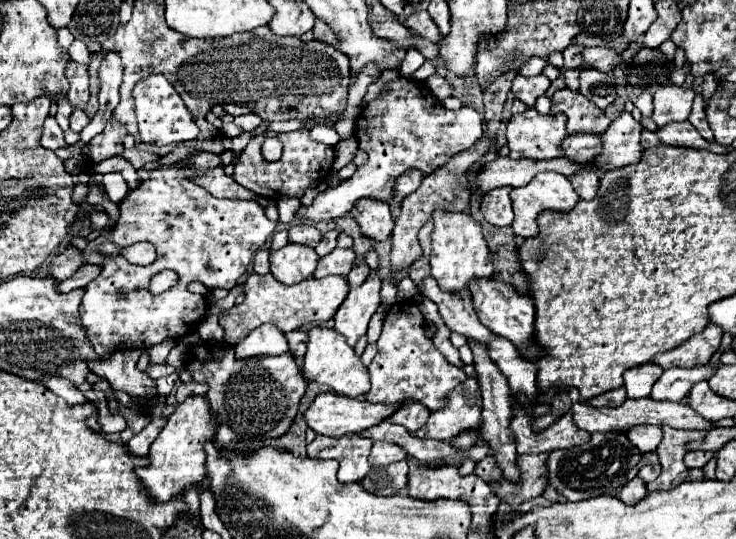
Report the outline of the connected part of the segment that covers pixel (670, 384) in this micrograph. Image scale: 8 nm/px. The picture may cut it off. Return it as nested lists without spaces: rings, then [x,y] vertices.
[[[701,365],[701,367],[691,367],[691,369],[681,369],[681,367],[673,367],[667,369],[661,379],[653,385],[651,397],[655,401],[683,401],[687,391],[703,379],[709,379],[715,371],[719,369],[719,365],[715,369],[711,369],[709,365]]]

